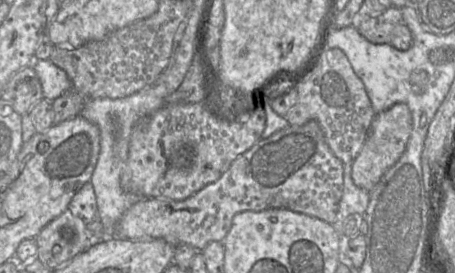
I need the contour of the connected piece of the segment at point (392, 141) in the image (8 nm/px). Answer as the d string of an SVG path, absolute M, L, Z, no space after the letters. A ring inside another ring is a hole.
M396 103L389 109L376 113L365 143L352 162L352 179L360 188L371 191L384 173L392 167L404 153L412 131L412 115L405 103Z

